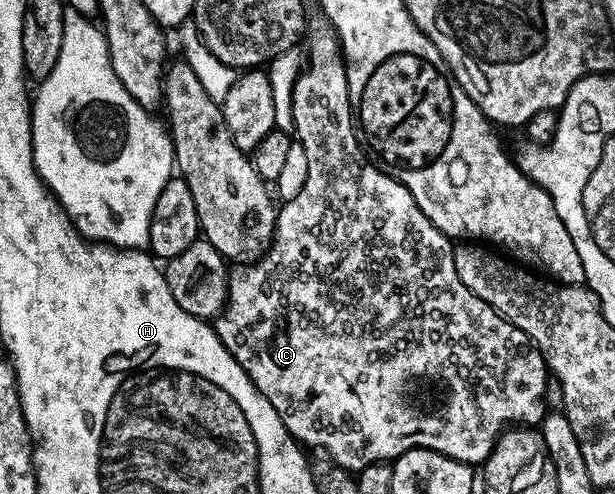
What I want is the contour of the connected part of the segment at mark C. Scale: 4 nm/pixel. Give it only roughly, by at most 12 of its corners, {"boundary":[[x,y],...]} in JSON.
{"boundary":[[307,23],[306,184],[215,332],[344,470],[483,464],[548,363],[364,159]]}

